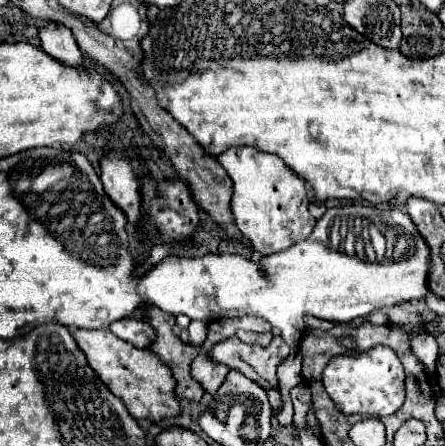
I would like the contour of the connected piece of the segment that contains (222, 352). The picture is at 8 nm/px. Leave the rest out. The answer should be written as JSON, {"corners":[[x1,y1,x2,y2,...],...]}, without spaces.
{"corners":[[230,336,208,350,210,360,226,364,234,370,240,370,250,380,258,382,264,390,276,388,276,366,292,352,292,348,280,338,274,336,268,346,246,344,236,336]]}

